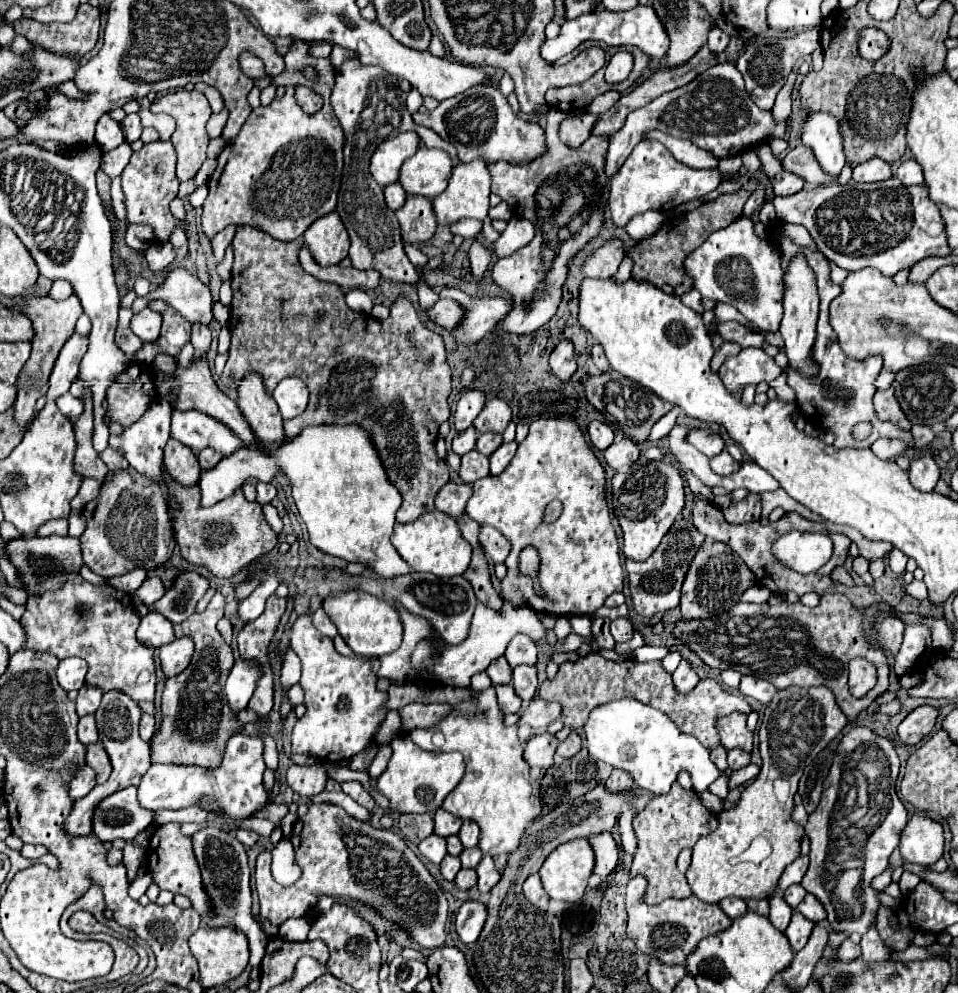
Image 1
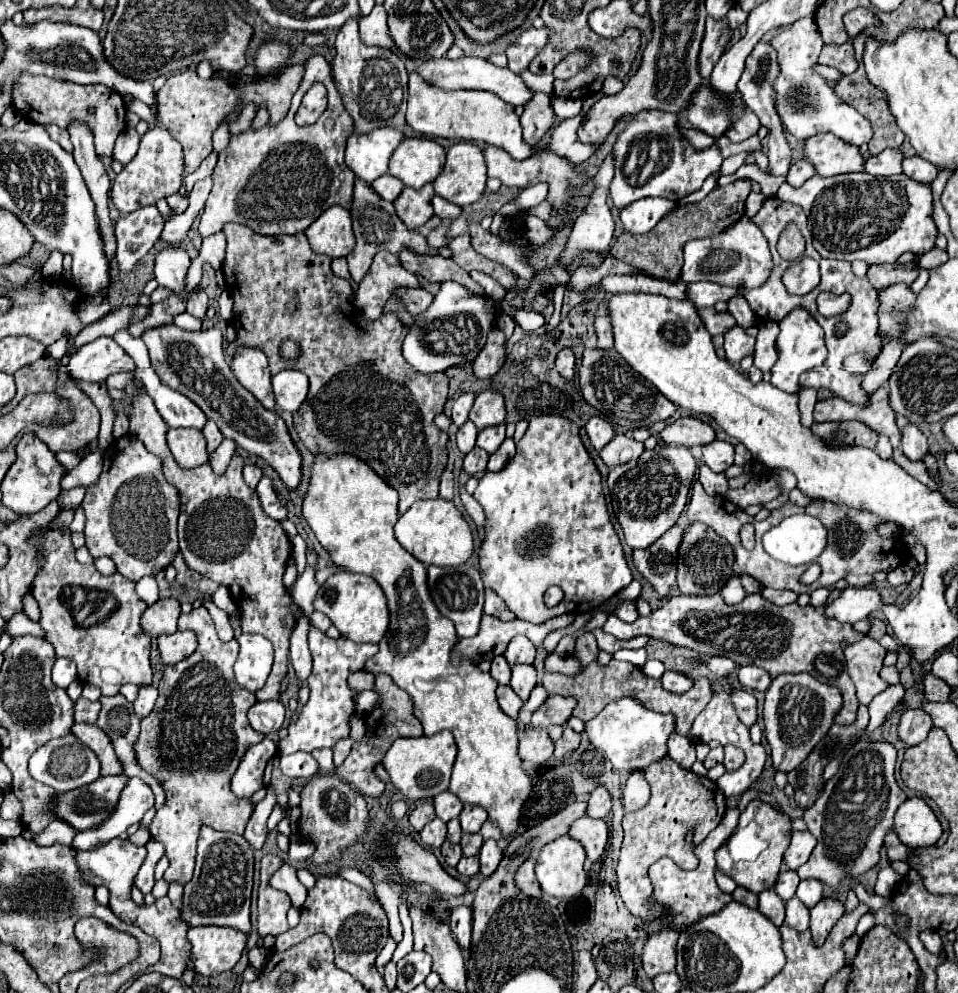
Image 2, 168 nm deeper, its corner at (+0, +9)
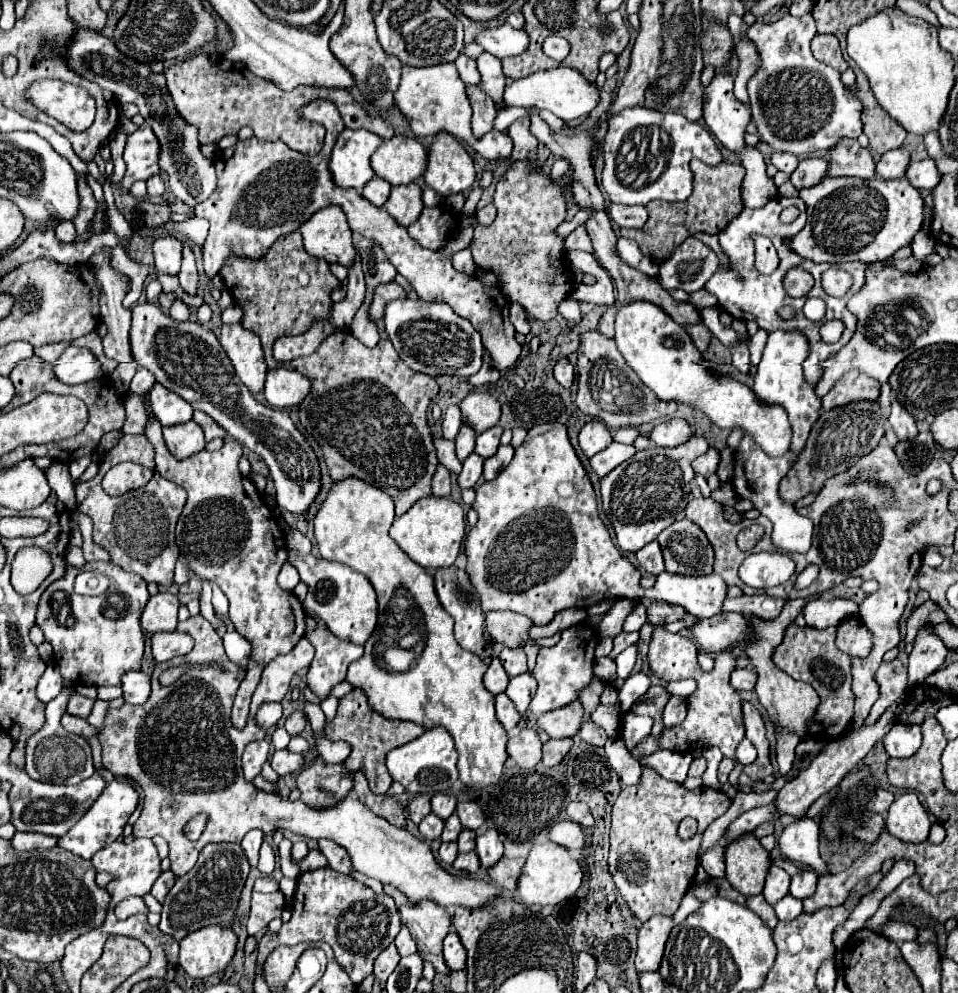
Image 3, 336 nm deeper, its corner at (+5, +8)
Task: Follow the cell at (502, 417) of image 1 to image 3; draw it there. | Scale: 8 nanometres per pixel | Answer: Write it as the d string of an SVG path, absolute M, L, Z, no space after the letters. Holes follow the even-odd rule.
M473 392L459 402L459 410L465 416L465 424L471 426L477 434L495 426L501 416L501 406L491 394Z

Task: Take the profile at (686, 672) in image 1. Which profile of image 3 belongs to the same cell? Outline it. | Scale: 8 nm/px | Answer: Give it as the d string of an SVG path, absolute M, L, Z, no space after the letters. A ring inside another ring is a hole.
M651 686L651 688L645 692L643 700L641 700L639 704L635 704L629 712L631 712L631 714L649 714L649 716L653 716L654 726L651 734L657 737L661 735L664 728L662 711L663 706L667 704L667 700L669 700L669 694L665 692L663 686Z

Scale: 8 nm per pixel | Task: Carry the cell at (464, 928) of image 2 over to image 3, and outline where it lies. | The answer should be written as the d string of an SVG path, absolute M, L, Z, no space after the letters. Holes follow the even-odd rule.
M449 932L445 942L443 942L445 950L443 950L443 958L445 964L449 966L451 972L455 970L465 970L465 948L461 946L461 940L457 940L455 932Z

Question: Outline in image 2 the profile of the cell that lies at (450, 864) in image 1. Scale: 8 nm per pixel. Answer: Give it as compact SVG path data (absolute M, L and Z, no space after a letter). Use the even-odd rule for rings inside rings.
M444 841L444 845L442 845L442 857L444 857L444 861L446 861L450 867L456 867L458 861L460 861L460 857L462 857L460 845L454 845L454 843L450 843L450 841Z

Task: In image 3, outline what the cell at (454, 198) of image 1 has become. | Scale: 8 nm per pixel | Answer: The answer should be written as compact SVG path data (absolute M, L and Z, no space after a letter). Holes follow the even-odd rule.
M437 134L427 154L423 178L443 198L465 192L475 182L473 160L451 134Z

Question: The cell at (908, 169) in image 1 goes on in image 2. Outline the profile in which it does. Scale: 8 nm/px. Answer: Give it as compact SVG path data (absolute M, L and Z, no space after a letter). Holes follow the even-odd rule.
M914 155L914 157L906 157L902 161L902 169L908 177L912 177L914 181L920 181L920 183L932 183L938 175L938 169L930 163L930 161L924 161L922 157Z

